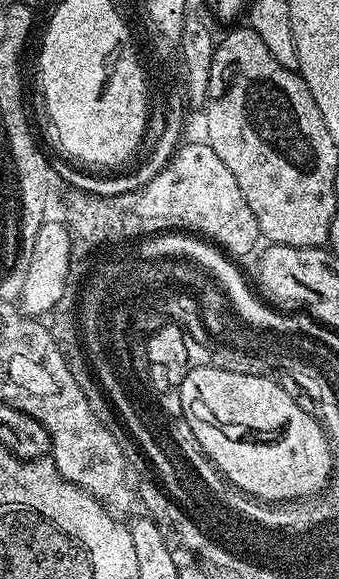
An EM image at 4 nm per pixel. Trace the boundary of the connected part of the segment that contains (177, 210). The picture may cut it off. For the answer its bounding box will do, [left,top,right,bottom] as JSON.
[130,142,262,256]

